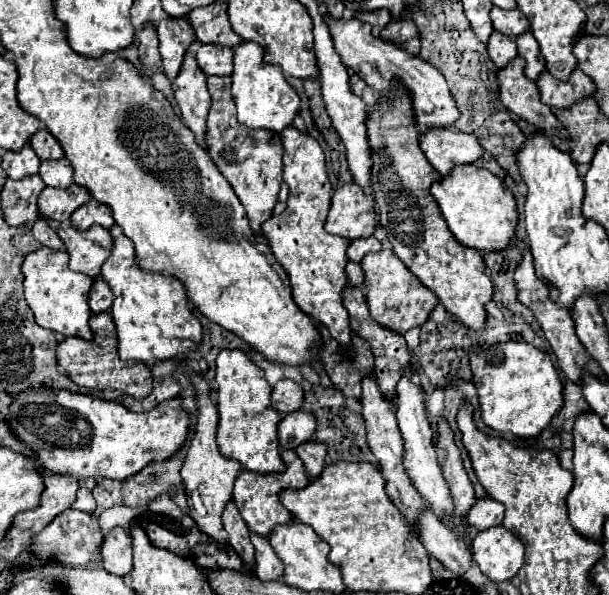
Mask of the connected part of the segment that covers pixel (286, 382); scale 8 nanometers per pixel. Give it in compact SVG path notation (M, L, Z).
M282 379L274 385L272 389L272 405L274 409L282 411L282 413L292 413L298 411L304 403L304 391L298 383L290 381L290 379Z

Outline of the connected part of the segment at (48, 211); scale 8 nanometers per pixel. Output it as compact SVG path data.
M70 185L70 189L44 189L38 197L38 213L42 219L68 221L70 215L90 201L90 193L80 185Z

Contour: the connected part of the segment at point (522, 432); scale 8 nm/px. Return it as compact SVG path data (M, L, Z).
M508 341L492 345L486 351L472 353L470 365L480 397L482 419L498 433L536 439L550 425L556 411L564 405L562 383L550 355L528 343Z

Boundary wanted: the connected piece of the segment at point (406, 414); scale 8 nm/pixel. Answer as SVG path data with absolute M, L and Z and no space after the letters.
M402 377L402 381L398 383L398 395L396 395L394 403L396 403L398 427L400 427L400 433L404 437L404 449L406 449L404 465L406 465L410 479L414 481L416 489L422 493L422 497L426 497L426 501L430 501L432 513L442 517L442 515L450 513L452 497L450 497L450 489L442 477L442 471L438 467L436 449L432 447L432 429L430 429L430 423L428 423L426 413L424 413L424 401L426 401L424 389L420 385L412 383L408 377Z

